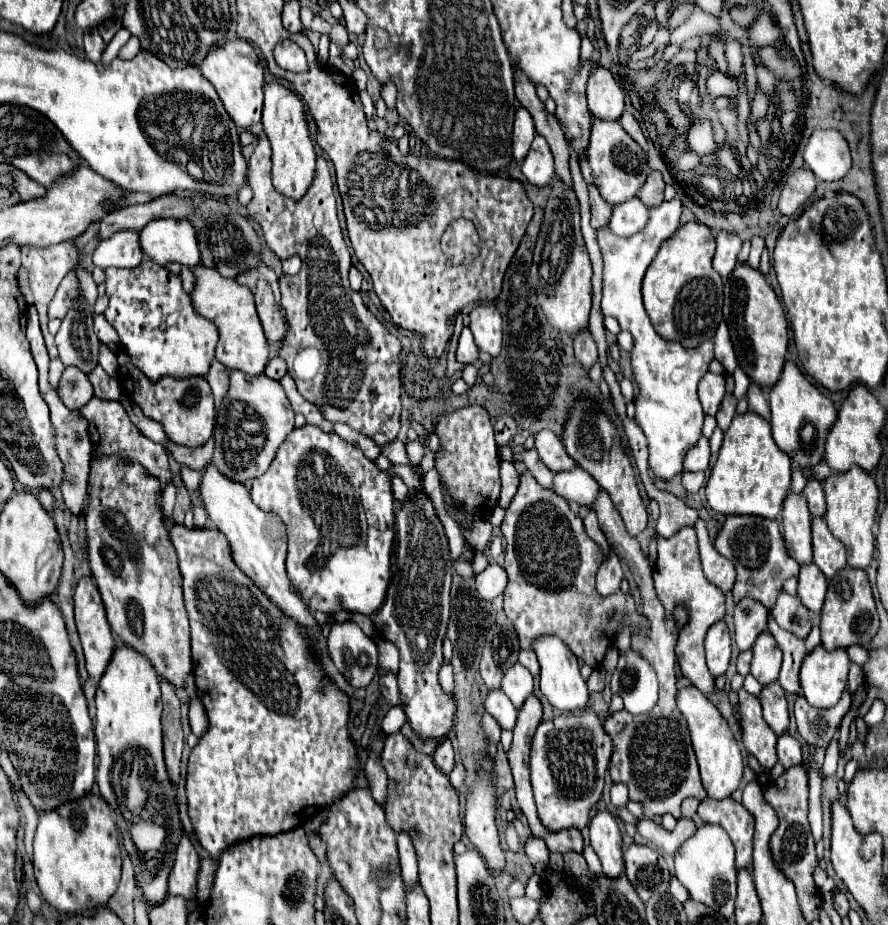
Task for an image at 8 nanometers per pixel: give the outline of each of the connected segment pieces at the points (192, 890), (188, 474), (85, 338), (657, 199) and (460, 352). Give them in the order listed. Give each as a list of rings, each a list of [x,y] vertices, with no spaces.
[[[183,836],[177,848],[177,862],[169,878],[169,892],[173,896],[185,898],[185,902],[195,900],[197,896],[197,874],[199,874],[199,856],[191,846],[189,838]]]
[[[181,468],[181,476],[183,476],[183,482],[185,482],[187,490],[191,490],[191,492],[195,492],[195,490],[199,488],[199,484],[201,484],[201,478],[203,478],[203,474],[205,474],[205,468],[201,468],[201,470]]]
[[[79,294],[79,298],[71,304],[69,312],[61,320],[55,344],[65,366],[77,366],[85,374],[97,366],[101,342],[93,332],[93,310],[83,294]]]
[[[649,172],[647,180],[639,188],[637,196],[641,198],[643,204],[647,204],[647,208],[653,208],[663,202],[663,188],[665,188],[665,182],[661,178],[661,172]]]
[[[465,326],[461,336],[459,336],[459,346],[457,346],[457,362],[461,364],[473,364],[479,356],[479,348],[473,340],[473,334],[471,330]]]

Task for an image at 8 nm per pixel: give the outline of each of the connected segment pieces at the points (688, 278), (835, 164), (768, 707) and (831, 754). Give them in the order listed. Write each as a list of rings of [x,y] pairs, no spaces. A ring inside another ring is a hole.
[[[687,222],[665,240],[643,278],[643,302],[655,330],[685,348],[699,346],[715,336],[723,318],[723,278],[713,270],[713,232],[699,222]]]
[[[815,130],[805,148],[805,164],[823,182],[841,180],[851,168],[847,140],[837,130]]]
[[[773,682],[769,686],[763,686],[759,694],[759,702],[763,708],[763,718],[773,728],[773,732],[777,736],[779,732],[785,732],[789,728],[789,708],[781,684]]]
[[[836,732],[830,742],[830,745],[826,749],[826,755],[824,763],[821,767],[821,771],[824,771],[825,777],[830,777],[834,775],[837,771],[837,765],[839,760],[839,750],[838,750],[838,739],[839,732]]]

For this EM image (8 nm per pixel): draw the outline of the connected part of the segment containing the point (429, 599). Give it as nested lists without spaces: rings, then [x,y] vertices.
[[[415,494],[415,500],[407,500],[401,510],[397,512],[397,560],[393,566],[393,578],[387,590],[387,598],[377,614],[371,616],[371,622],[375,624],[375,630],[389,642],[393,642],[399,648],[399,706],[405,712],[407,724],[411,730],[423,738],[443,738],[451,730],[453,716],[455,716],[455,696],[447,696],[437,680],[439,668],[443,664],[443,638],[449,622],[449,588],[451,588],[451,574],[453,574],[453,562],[449,556],[449,544],[443,530],[443,524],[439,522],[435,514],[435,506],[429,498]]]

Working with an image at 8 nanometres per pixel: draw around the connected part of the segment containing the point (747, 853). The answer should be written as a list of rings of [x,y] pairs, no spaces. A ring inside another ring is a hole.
[[[725,798],[701,800],[697,814],[707,824],[719,824],[729,834],[737,850],[737,868],[751,868],[751,844],[753,844],[753,816],[743,808],[743,804]]]

